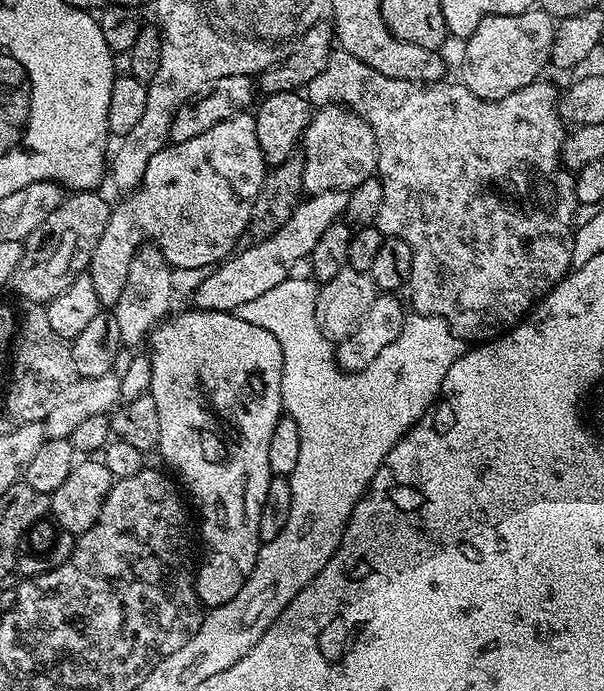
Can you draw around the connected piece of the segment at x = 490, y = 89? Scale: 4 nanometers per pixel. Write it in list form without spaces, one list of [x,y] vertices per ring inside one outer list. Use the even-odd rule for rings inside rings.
[[[539,6],[527,8],[522,14],[487,16],[478,22],[474,34],[466,37],[466,54],[462,65],[462,83],[478,98],[501,100],[528,84],[550,64],[556,24],[552,16]]]

